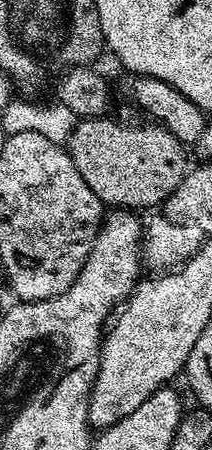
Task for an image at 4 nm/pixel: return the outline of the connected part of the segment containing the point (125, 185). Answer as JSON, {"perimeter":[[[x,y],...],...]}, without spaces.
{"perimeter":[[[112,116],[99,118],[80,118],[76,127],[68,137],[66,149],[68,155],[74,160],[74,168],[86,180],[90,192],[98,196],[98,200],[108,208],[119,208],[141,212],[151,206],[160,206],[164,201],[175,195],[178,184],[182,184],[185,174],[190,169],[185,143],[177,140],[165,126],[159,124],[147,124],[148,126],[123,126],[115,122]]]}

